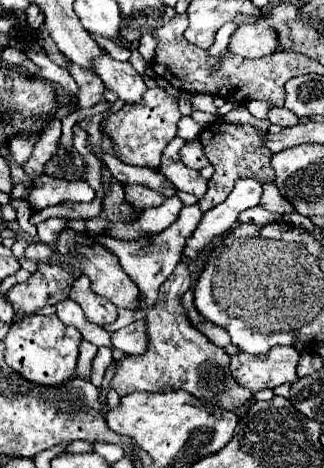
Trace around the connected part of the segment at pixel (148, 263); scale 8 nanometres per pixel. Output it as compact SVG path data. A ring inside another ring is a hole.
M187 205L183 207L179 219L167 227L163 233L155 235L153 239L137 239L137 241L119 241L113 239L109 235L101 235L97 241L111 253L115 253L119 257L119 263L123 267L123 271L133 279L133 283L139 287L139 291L143 291L143 297L147 299L145 303L151 307L157 301L159 295L159 287L167 281L167 277L171 275L171 271L175 269L175 265L181 261L181 251L185 241L191 237L191 231L195 231L195 227L199 225L203 217L203 211L199 209L199 205Z

